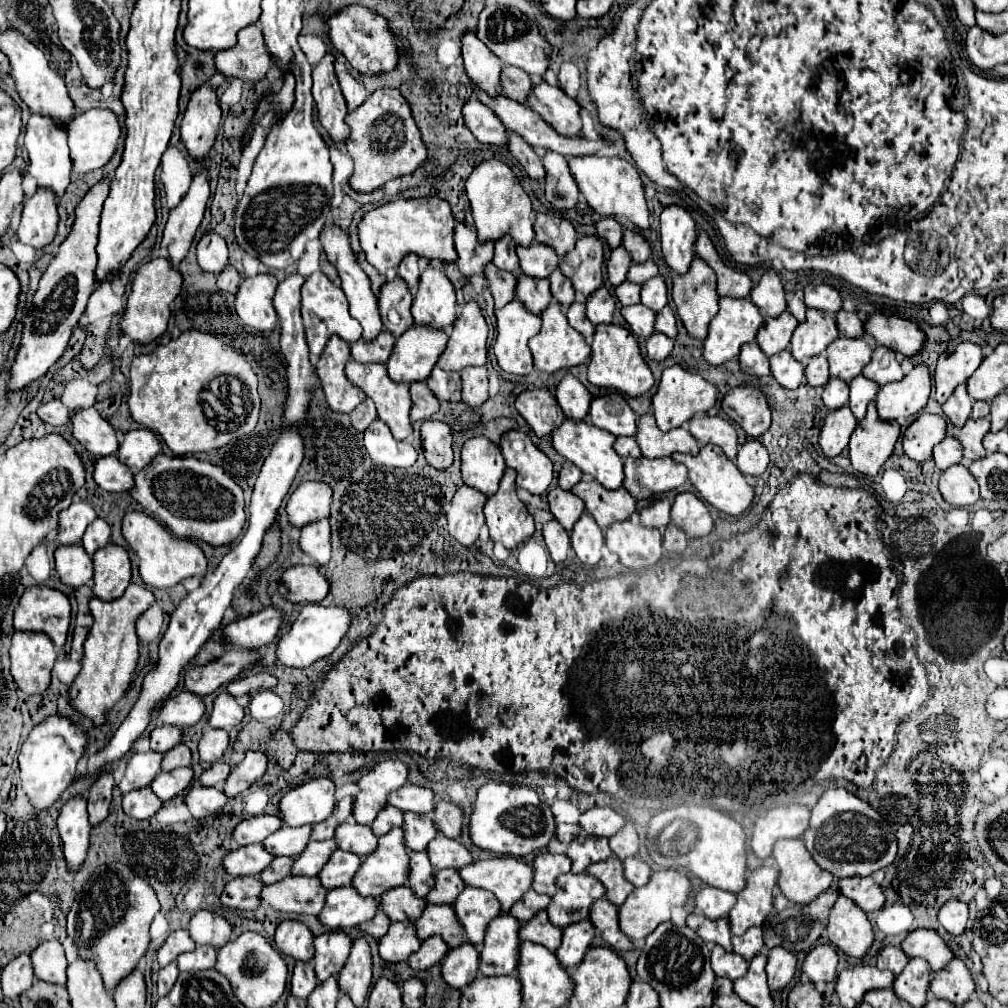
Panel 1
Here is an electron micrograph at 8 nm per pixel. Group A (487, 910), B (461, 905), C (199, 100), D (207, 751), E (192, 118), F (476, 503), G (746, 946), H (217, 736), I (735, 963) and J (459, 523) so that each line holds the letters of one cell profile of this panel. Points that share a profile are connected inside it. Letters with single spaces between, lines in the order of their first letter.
A B
C E
D H
F J
G
I

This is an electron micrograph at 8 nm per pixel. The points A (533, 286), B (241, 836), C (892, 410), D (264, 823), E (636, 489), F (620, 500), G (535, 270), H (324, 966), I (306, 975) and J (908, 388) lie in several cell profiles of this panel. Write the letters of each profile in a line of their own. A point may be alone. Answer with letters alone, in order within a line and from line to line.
A
B D
C J
E
F
G
H
I

